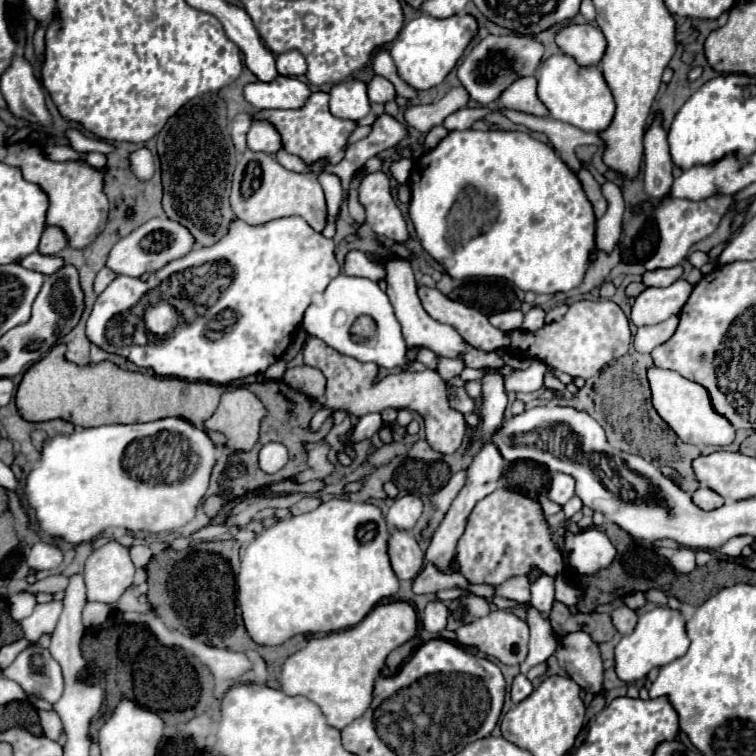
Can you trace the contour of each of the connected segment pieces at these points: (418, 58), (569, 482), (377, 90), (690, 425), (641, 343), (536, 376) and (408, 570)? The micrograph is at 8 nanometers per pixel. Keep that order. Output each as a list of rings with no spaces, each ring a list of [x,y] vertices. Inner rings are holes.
[[[419,15],[409,21],[391,45],[391,57],[397,65],[399,77],[417,91],[437,87],[449,71],[457,65],[471,37],[477,33],[477,21],[471,15],[453,15],[449,19],[435,19],[431,15]]]
[[[551,473],[545,493],[553,503],[565,505],[575,495],[575,481],[565,473]]]
[[[375,75],[367,83],[367,95],[369,95],[369,101],[373,101],[373,103],[387,103],[387,101],[395,99],[395,89],[393,89],[391,81],[387,81],[381,75]]]
[[[655,365],[647,369],[647,379],[651,385],[651,401],[653,401],[655,411],[673,429],[673,433],[681,441],[693,443],[697,447],[703,447],[703,445],[719,447],[719,445],[729,445],[733,441],[735,429],[731,427],[731,423],[725,417],[721,417],[713,411],[711,399],[701,385],[685,379],[683,375],[679,375],[675,371],[665,371]]]
[[[669,317],[667,321],[653,327],[639,327],[635,335],[635,349],[639,353],[651,353],[655,347],[665,343],[677,329],[679,317]]]
[[[535,361],[529,369],[525,371],[519,371],[515,369],[513,373],[505,375],[505,391],[523,391],[523,393],[529,393],[529,391],[537,391],[543,387],[543,373],[545,373],[547,365],[541,363],[541,361]]]
[[[391,529],[389,559],[399,579],[413,579],[423,567],[423,551],[409,531]]]

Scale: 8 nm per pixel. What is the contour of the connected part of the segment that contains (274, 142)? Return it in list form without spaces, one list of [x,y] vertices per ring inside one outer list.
[[[255,119],[249,133],[247,133],[247,147],[251,151],[261,151],[261,153],[273,155],[283,145],[281,145],[281,137],[279,137],[277,129],[269,121]]]

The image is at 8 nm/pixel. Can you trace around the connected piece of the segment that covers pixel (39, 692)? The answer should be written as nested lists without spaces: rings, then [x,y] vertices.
[[[27,647],[21,651],[1,675],[19,683],[25,693],[45,699],[51,705],[63,695],[63,675],[59,671],[59,663],[47,649],[41,647]]]

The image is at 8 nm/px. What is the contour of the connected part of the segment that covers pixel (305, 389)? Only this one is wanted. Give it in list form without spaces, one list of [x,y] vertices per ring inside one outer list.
[[[301,365],[289,369],[289,387],[295,391],[301,391],[303,395],[311,399],[321,399],[325,395],[325,377],[319,369]]]

